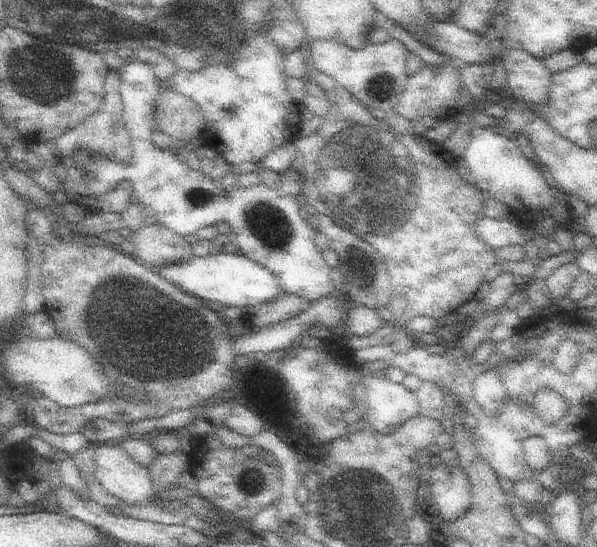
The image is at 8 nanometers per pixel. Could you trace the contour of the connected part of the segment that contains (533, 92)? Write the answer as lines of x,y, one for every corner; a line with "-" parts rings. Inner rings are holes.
502,49
501,61
508,72
506,90
519,100
532,104
546,104
550,100
552,72
544,66
543,59
525,50

